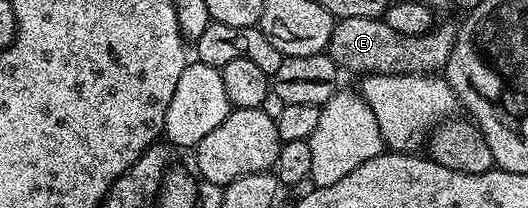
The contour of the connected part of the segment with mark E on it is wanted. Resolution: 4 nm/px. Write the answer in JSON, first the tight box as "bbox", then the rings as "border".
{"bbox":[326,18,456,76],"border":[[[379,18],[339,19],[330,36],[326,51],[341,71],[349,70],[355,76],[369,74],[431,74],[443,71],[454,48],[456,26],[444,22],[420,36],[402,36],[390,24]]]}

